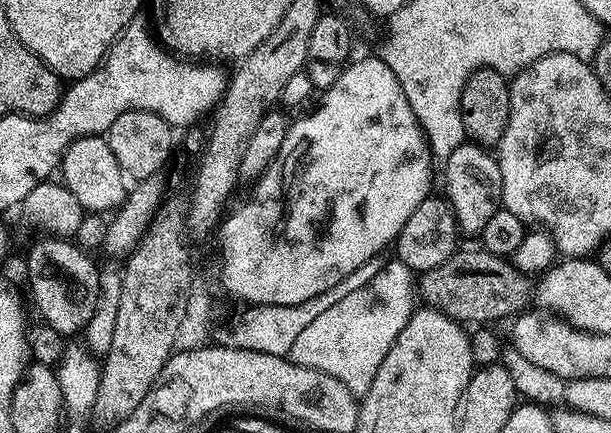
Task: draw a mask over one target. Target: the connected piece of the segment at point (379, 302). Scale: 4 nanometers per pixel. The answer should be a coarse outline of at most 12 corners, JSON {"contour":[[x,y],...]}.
{"contour":[[402,261],[307,326],[288,358],[364,395],[415,308]]}

